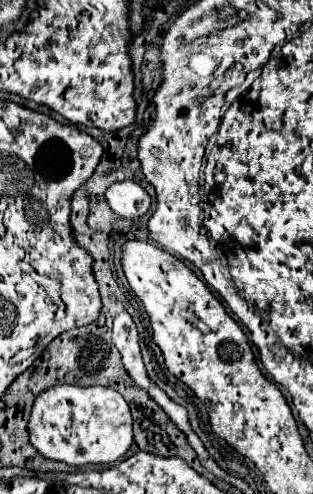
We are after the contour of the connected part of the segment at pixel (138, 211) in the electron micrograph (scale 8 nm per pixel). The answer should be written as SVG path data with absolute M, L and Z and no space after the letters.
M128 179L110 185L106 191L106 201L116 215L126 219L140 219L150 211L152 205L150 195L138 183Z

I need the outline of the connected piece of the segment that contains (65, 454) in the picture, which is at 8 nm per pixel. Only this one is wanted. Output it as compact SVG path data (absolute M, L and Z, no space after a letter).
M57 385L44 391L36 399L36 451L50 461L62 461L72 467L80 465L108 465L116 463L132 445L132 415L122 395L108 387L78 387L78 385Z

